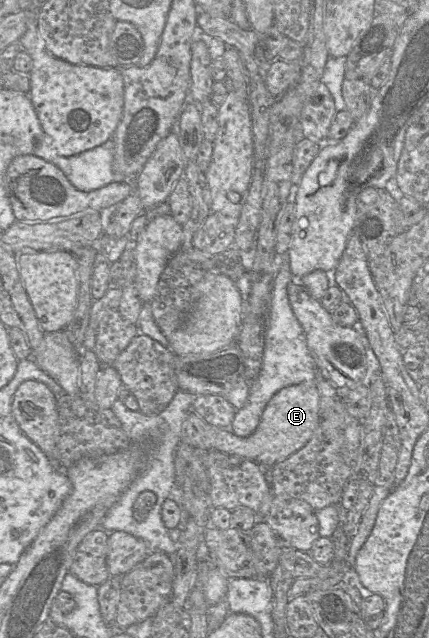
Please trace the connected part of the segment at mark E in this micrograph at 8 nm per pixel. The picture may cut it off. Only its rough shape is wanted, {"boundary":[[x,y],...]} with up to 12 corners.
{"boundary":[[316,382],[287,386],[256,430],[211,426],[203,451],[272,468],[313,437]]}

